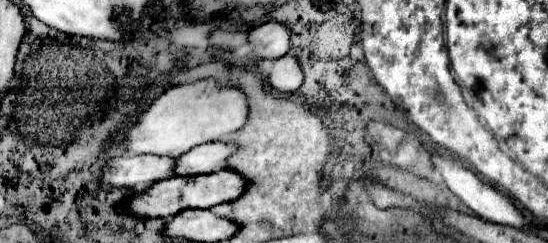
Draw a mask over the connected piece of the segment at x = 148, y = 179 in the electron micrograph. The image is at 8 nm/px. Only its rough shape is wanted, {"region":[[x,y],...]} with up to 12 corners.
{"region":[[122,155],[108,161],[102,181],[144,187],[168,179],[176,159]]}

